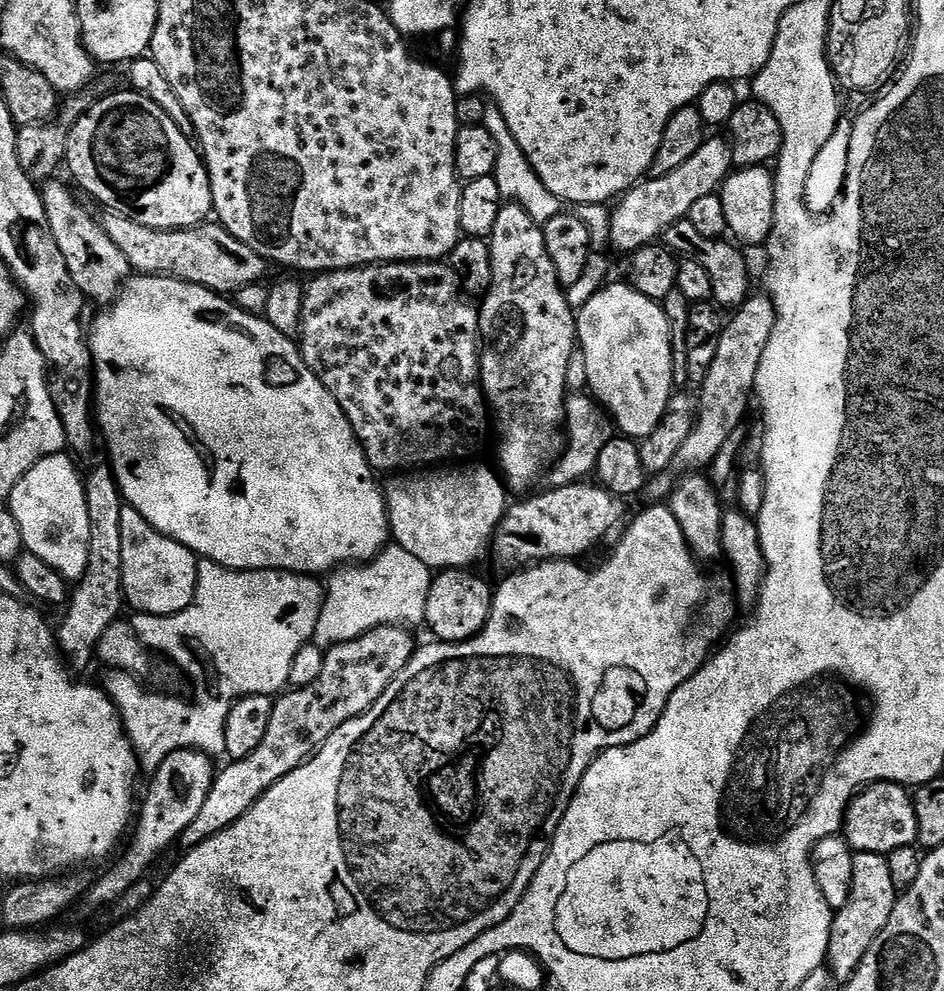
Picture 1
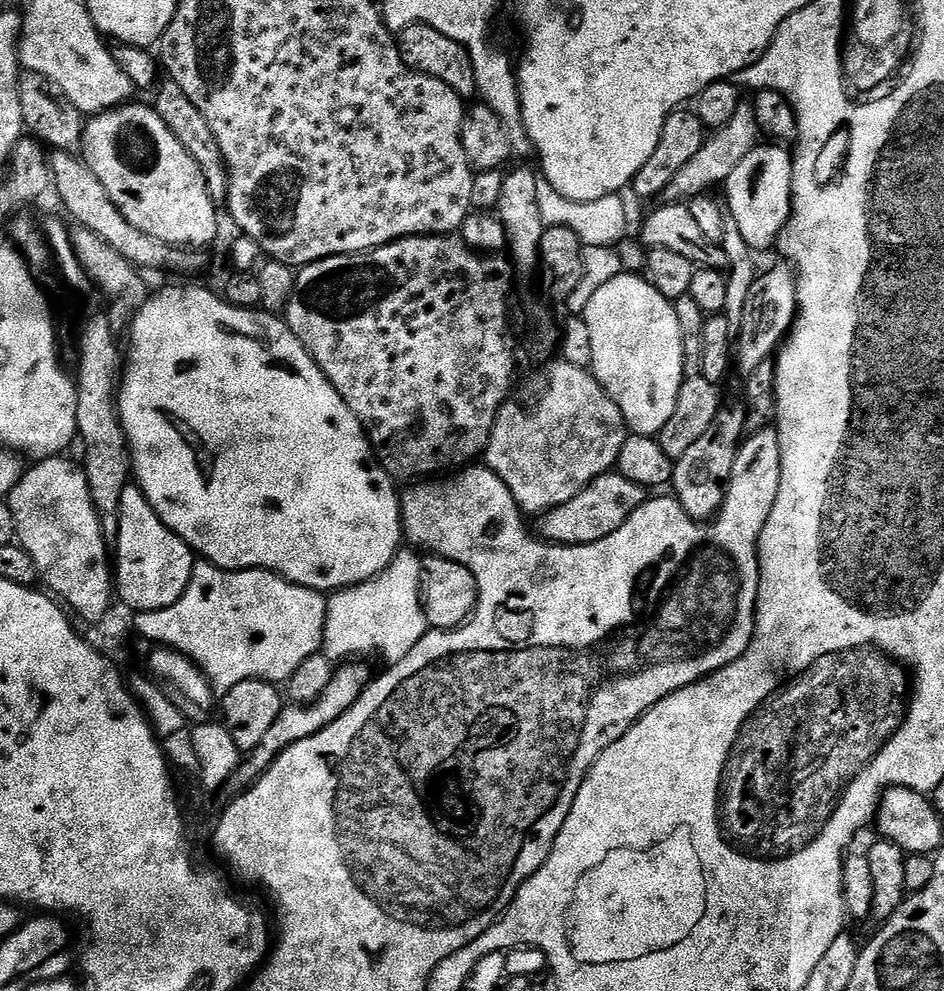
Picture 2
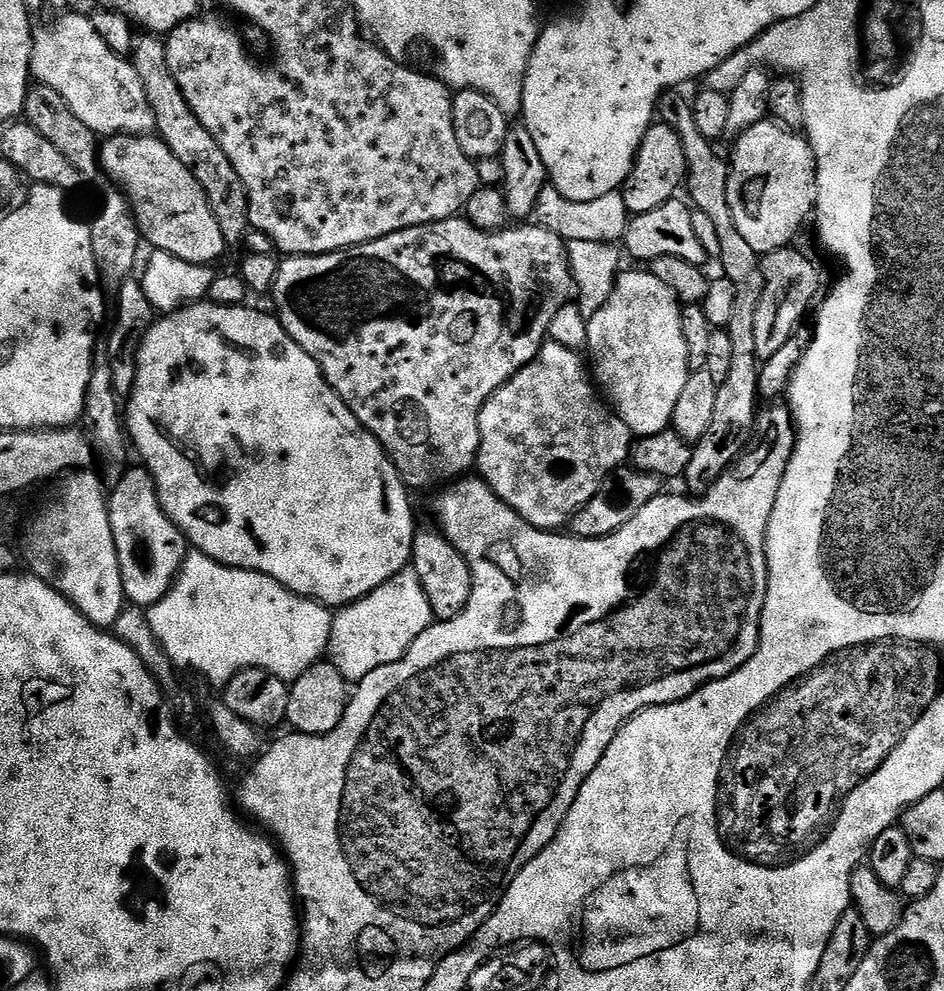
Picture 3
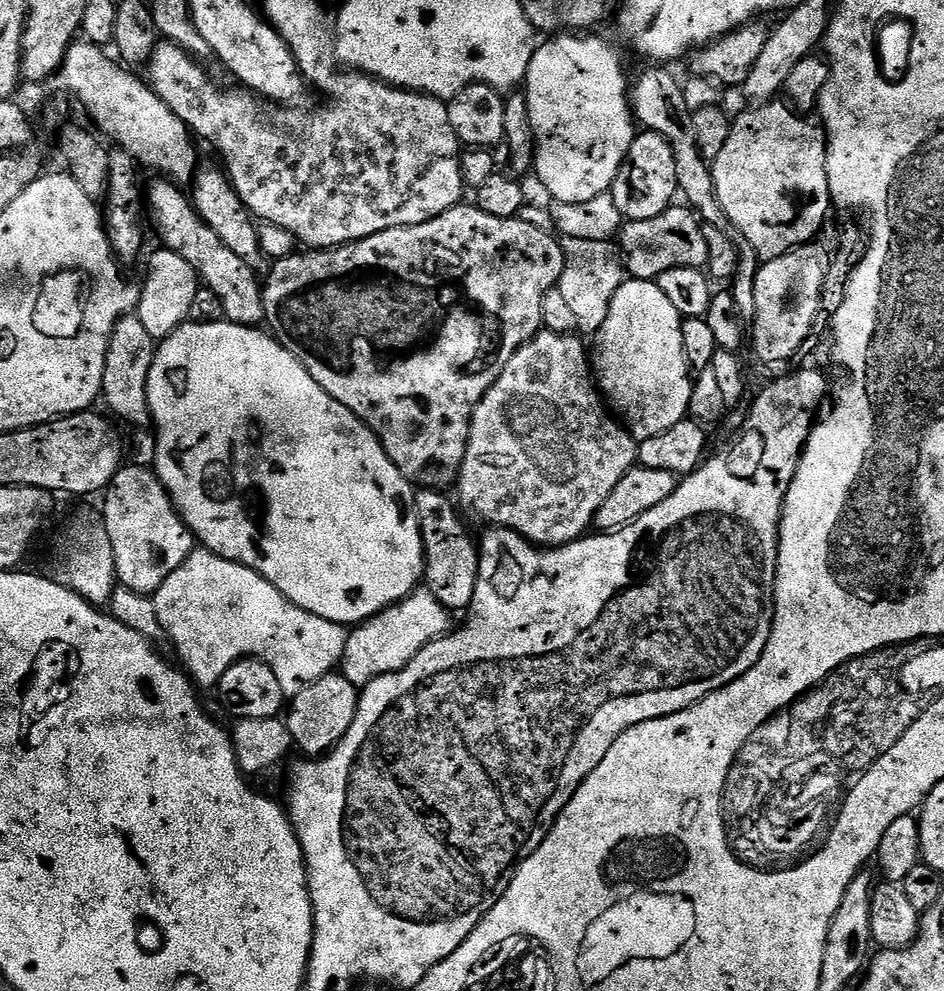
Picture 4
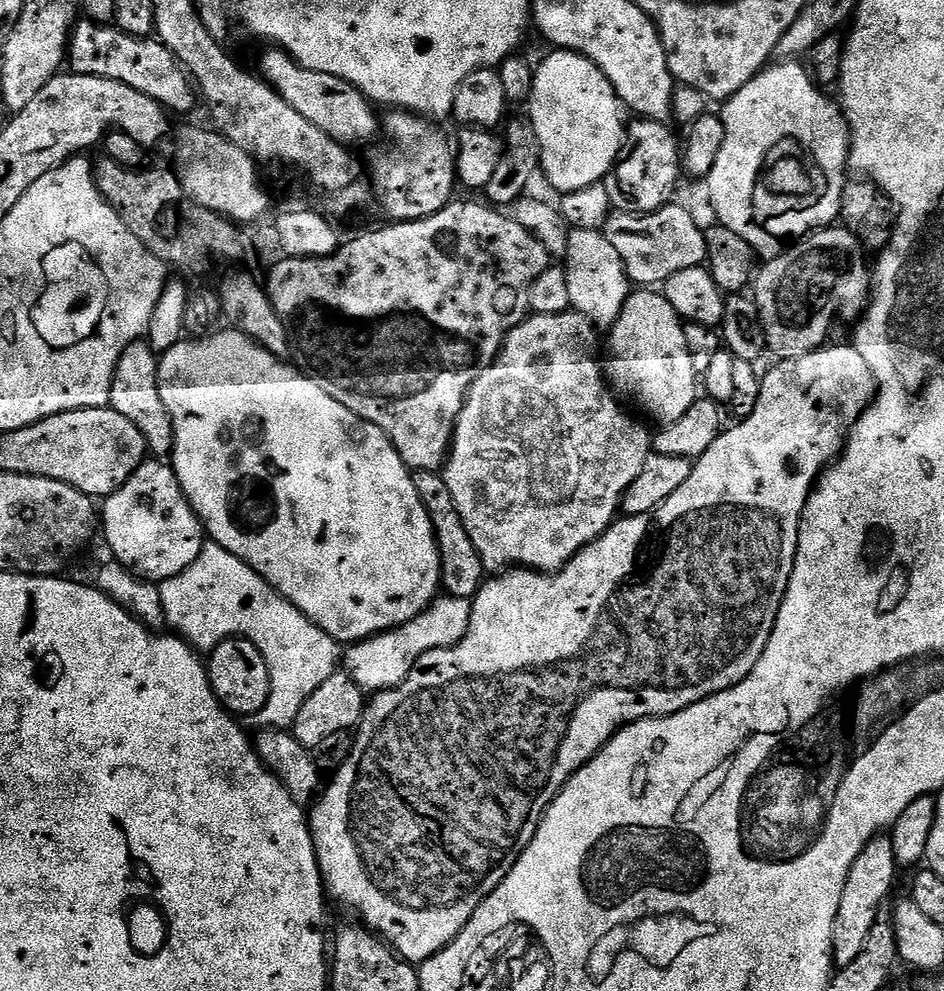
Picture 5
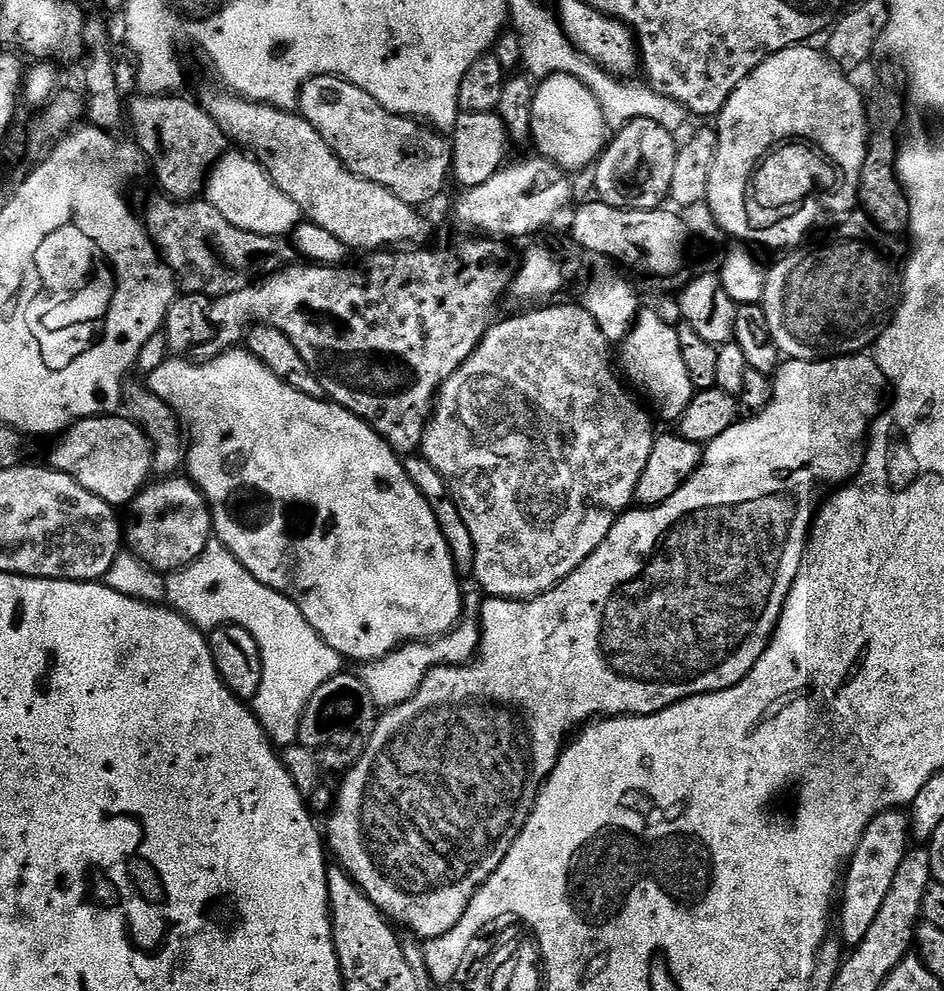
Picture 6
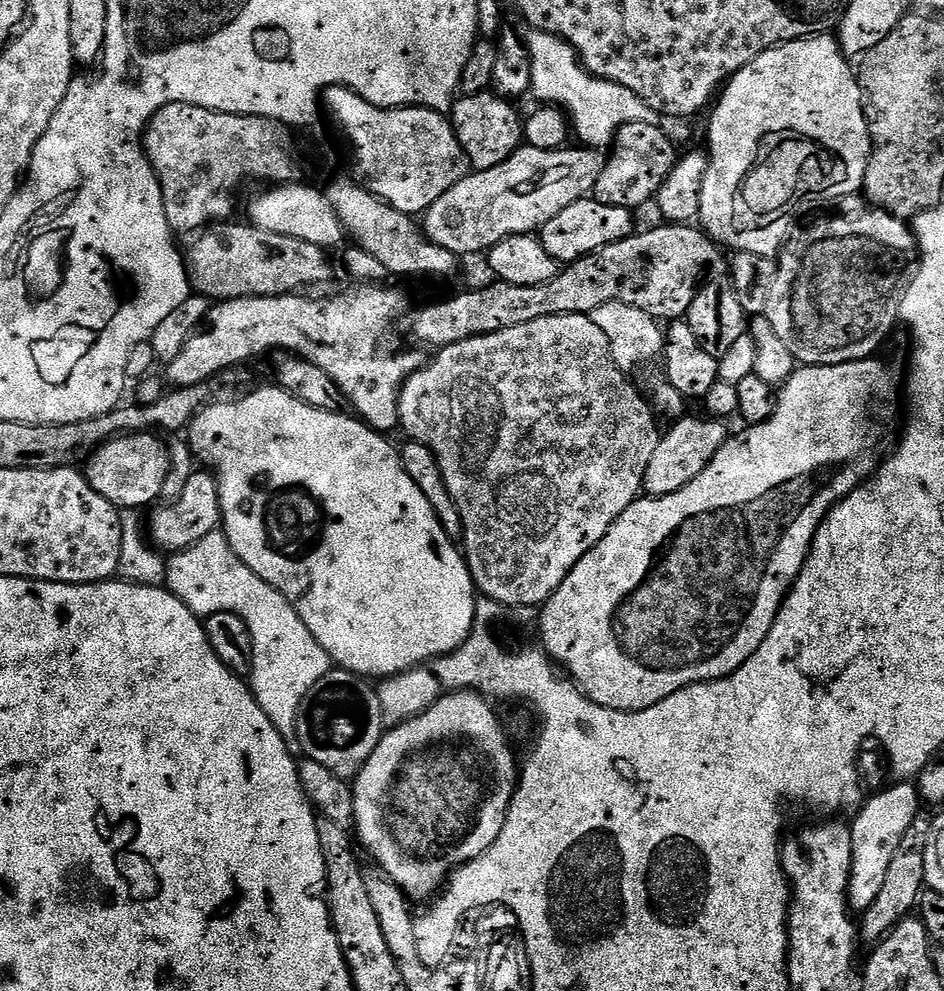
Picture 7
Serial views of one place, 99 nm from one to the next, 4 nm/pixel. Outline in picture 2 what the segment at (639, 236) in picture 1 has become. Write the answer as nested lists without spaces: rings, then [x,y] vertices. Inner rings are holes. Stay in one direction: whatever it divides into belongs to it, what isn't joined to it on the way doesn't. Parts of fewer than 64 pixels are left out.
[[[741,102],[734,118],[730,118],[730,122],[726,122],[726,126],[715,129],[705,139],[702,150],[698,150],[698,154],[694,154],[694,158],[690,158],[690,162],[686,162],[686,166],[682,166],[682,170],[678,170],[678,176],[674,178],[674,182],[670,182],[668,187],[667,199],[672,202],[687,202],[693,196],[705,195],[712,190],[715,184],[727,185],[730,174],[734,174],[734,170],[738,170],[738,162],[742,162],[742,158],[746,158],[746,154],[755,150],[761,136],[762,133],[756,121],[756,112],[751,103]]]

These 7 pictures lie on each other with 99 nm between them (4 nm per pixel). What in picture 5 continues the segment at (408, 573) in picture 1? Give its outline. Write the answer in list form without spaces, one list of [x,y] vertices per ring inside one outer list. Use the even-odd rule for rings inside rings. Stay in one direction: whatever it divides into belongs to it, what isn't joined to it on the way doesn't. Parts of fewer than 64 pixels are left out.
[[[441,595],[428,605],[428,609],[410,622],[399,624],[388,632],[379,632],[367,640],[357,640],[342,652],[342,668],[348,677],[366,694],[384,692],[402,683],[414,670],[418,658],[430,650],[449,648],[468,633],[472,602],[466,598]]]

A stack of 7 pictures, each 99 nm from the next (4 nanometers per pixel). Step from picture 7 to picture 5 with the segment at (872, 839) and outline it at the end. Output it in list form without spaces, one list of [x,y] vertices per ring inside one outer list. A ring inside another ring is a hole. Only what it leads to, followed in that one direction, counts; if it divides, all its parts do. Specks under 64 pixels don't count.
[[[891,835],[876,836],[862,850],[862,854],[854,858],[854,866],[850,866],[850,874],[846,874],[846,886],[842,886],[842,902],[838,902],[838,914],[834,918],[832,931],[832,959],[837,969],[850,966],[850,962],[858,958],[862,946],[866,946],[870,929],[876,920],[881,919],[880,907],[892,892],[896,872],[898,865],[894,858]]]

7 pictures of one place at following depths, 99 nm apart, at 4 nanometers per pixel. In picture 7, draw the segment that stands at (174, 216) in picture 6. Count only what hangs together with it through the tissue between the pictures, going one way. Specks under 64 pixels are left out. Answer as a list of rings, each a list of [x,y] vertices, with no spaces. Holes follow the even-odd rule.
[[[217,222],[209,224],[199,234],[191,237],[192,245],[183,253],[184,263],[188,266],[188,280],[193,289],[209,301],[237,300],[247,296],[290,296],[312,290],[315,284],[324,284],[332,276],[329,253],[306,242],[302,238],[290,238],[286,234],[274,234],[251,223]]]

